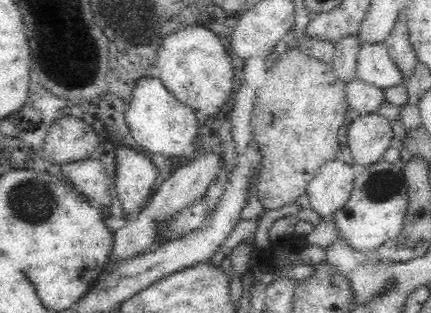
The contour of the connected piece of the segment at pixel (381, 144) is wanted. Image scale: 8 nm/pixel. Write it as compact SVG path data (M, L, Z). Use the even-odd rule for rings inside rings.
M374 112L354 119L347 131L347 145L357 169L382 160L382 155L393 142L390 121Z

